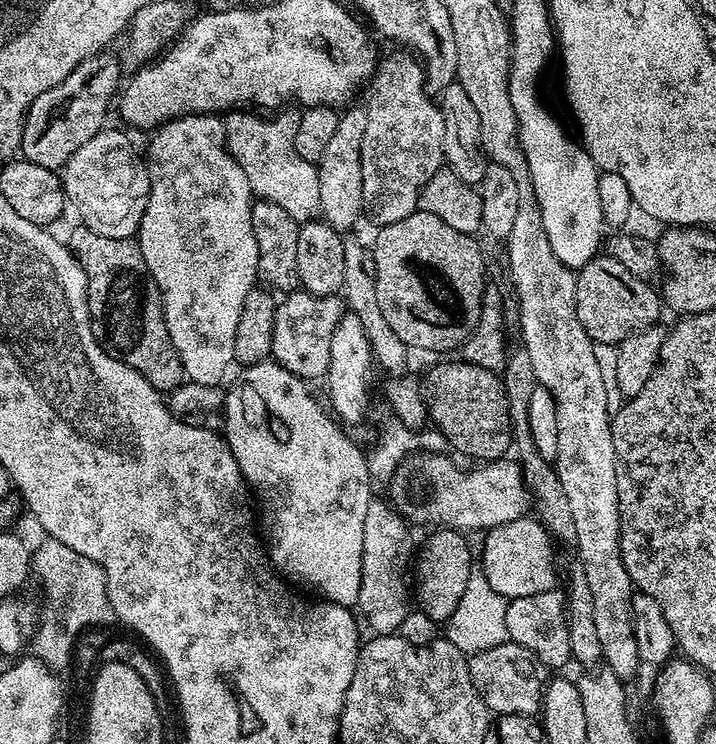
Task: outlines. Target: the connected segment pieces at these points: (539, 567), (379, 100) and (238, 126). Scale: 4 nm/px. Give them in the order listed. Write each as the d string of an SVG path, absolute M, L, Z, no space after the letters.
M531 515L521 516L514 522L506 522L497 528L487 529L484 540L484 568L482 575L488 579L490 586L507 601L517 600L530 594L550 592L556 584L556 548L553 537L544 525Z
M400 52L394 53L385 62L380 77L372 85L367 85L368 104L364 108L366 135L362 138L362 198L367 215L372 215L380 226L398 222L417 211L422 186L426 186L426 182L430 182L430 178L434 178L436 171L444 164L444 114L424 86L423 63L415 55Z
M290 109L277 111L273 115L275 118L266 119L250 110L229 111L223 119L224 133L227 136L227 150L246 174L253 195L277 203L297 223L303 224L319 213L321 195L317 165L302 158L294 146L300 112Z

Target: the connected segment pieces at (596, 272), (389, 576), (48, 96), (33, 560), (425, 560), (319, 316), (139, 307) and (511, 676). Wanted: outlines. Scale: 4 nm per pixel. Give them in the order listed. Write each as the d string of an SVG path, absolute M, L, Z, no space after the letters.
M598 254L576 272L576 309L582 330L595 343L618 346L630 334L653 327L659 321L662 296L652 287L649 281L634 278L613 256Z
M373 499L372 504L366 510L366 530L362 530L362 580L358 590L358 598L355 607L360 608L359 615L364 615L363 623L373 629L373 633L390 636L401 631L404 619L408 616L408 600L410 604L410 584L406 577L410 572L410 561L414 556L414 544L412 546L412 536L408 533L409 521L387 499Z
M101 50L95 56L78 62L78 66L58 82L58 86L50 86L46 94L38 94L38 98L34 98L22 130L20 152L23 159L53 170L63 169L78 146L90 142L94 134L104 129L108 103L111 100L113 103L122 82L120 64L109 52Z
M44 538L30 556L30 572L40 579L44 591L42 619L36 627L34 637L35 659L41 660L47 668L61 670L73 663L76 639L87 628L108 626L113 623L112 606L104 572L93 560L62 546L62 542Z
M439 527L432 530L432 534L423 542L421 548L417 549L412 564L412 590L414 600L418 602L419 608L434 621L445 623L454 612L462 600L462 595L466 592L466 586L469 585L470 578L474 575L472 568L472 550L469 542L466 540L465 533L459 529Z
M293 290L275 305L271 359L283 364L306 382L327 377L330 366L330 337L334 326L344 316L346 305L339 295L319 296L313 292Z
M76 226L66 236L66 243L88 276L88 313L100 343L138 370L161 394L173 392L186 379L184 367L174 342L170 342L160 291L142 258L139 243L135 239L106 238L83 226Z
M504 641L489 650L473 653L468 659L471 681L489 710L496 716L522 714L534 716L543 705L548 669L530 650L512 641Z

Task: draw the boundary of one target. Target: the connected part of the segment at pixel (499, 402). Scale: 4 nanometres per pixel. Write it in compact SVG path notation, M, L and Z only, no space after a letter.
M452 358L441 359L444 361L434 365L428 377L422 380L427 419L436 423L437 430L448 439L453 453L473 456L476 462L501 459L513 447L503 379L482 366L465 364L463 359L448 359Z

